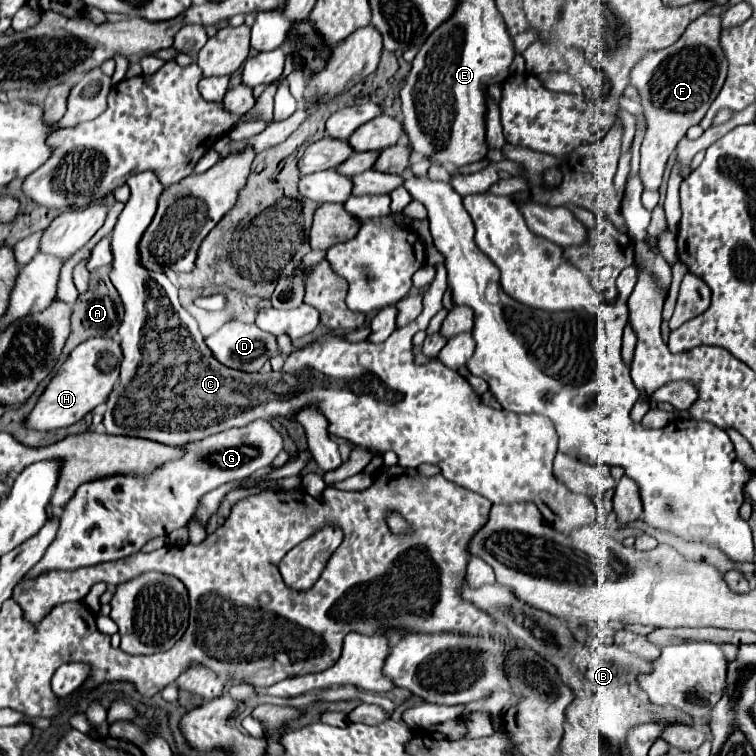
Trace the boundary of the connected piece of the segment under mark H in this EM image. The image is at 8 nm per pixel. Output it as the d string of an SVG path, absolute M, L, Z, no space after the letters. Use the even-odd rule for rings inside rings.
M92 338L92 340L82 342L80 346L76 346L70 352L66 362L60 366L58 374L48 382L48 386L40 394L36 406L24 418L22 426L34 428L34 430L56 430L56 428L78 422L90 410L94 410L98 404L106 402L112 386L118 380L120 362L122 362L122 350L112 340Z

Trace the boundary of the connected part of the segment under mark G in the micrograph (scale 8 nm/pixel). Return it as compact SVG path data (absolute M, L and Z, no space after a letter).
M254 420L242 428L228 428L218 434L212 434L204 440L192 442L186 446L186 454L180 460L174 460L172 464L164 464L152 472L152 476L110 476L104 480L94 480L88 484L82 484L76 492L76 496L62 508L60 516L60 528L54 538L54 542L46 548L40 564L28 570L24 576L26 580L34 580L36 576L52 570L76 570L82 566L94 566L108 560L120 560L130 554L136 554L142 550L142 546L156 538L166 536L176 528L182 528L194 514L198 500L218 488L224 482L242 480L250 476L254 470L272 464L272 460L278 456L278 452L284 448L282 434L270 424L270 420Z

